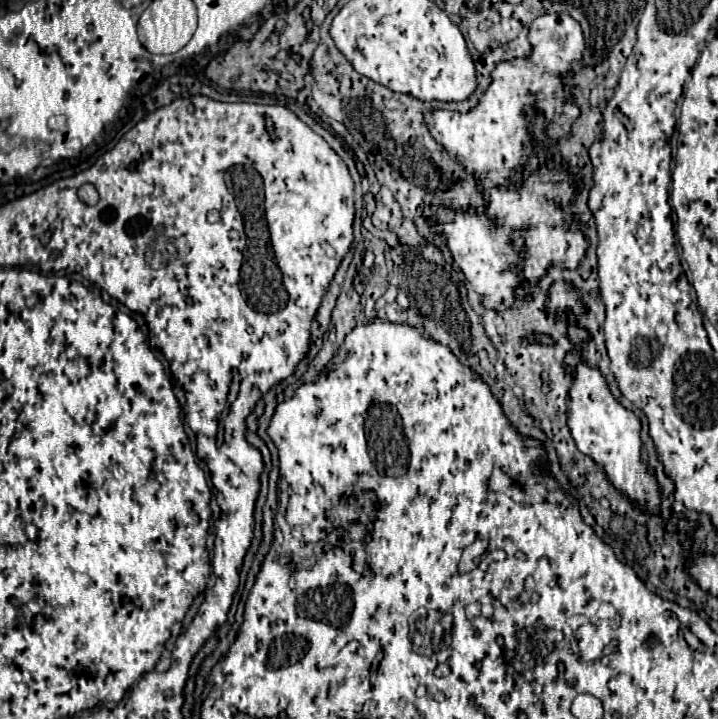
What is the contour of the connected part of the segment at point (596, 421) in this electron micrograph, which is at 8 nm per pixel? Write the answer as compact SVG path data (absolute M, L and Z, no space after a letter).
M577 352L567 354L567 366L577 374L569 392L569 428L577 448L593 458L607 474L609 482L621 492L629 494L633 502L645 502L649 512L659 510L659 486L655 474L641 462L641 424L631 410L625 410L609 392L605 376L597 368L589 368L581 362Z

